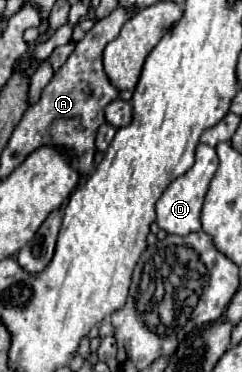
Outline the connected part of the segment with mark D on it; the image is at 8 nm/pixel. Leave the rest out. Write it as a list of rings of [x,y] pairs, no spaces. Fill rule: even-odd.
[[[199,145],[195,153],[195,165],[181,177],[177,177],[157,201],[157,223],[163,231],[175,233],[175,235],[189,235],[189,233],[201,231],[201,205],[209,189],[209,183],[217,173],[217,167],[219,167],[219,157],[215,149],[209,145]]]

